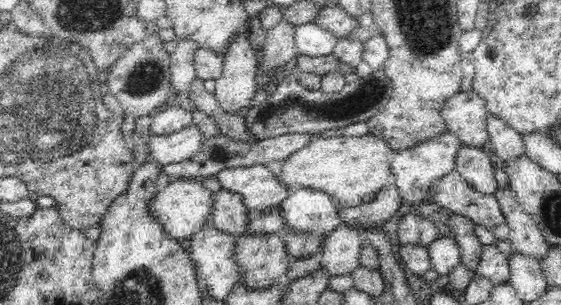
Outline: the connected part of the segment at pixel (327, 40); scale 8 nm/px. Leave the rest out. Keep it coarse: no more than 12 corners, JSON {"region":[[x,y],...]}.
{"region":[[315,23],[294,26],[299,55],[331,55],[338,36]]}

